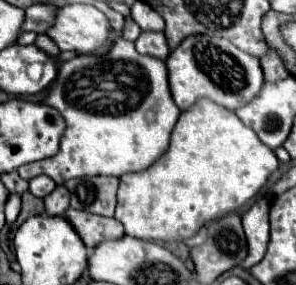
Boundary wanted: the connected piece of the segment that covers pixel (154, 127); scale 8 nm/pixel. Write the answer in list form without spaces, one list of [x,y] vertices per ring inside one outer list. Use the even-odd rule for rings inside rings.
[[[43,33],[37,35],[35,47],[57,61],[57,77],[49,95],[41,103],[55,107],[63,115],[67,127],[57,155],[17,169],[25,181],[31,181],[41,173],[47,173],[57,185],[73,177],[121,177],[129,171],[147,169],[167,151],[169,135],[181,111],[171,99],[167,67],[163,61],[139,55],[135,45],[123,37],[115,39],[107,55],[77,55],[69,61],[59,59],[59,47]],[[149,109],[155,111],[153,123],[145,121]]]

